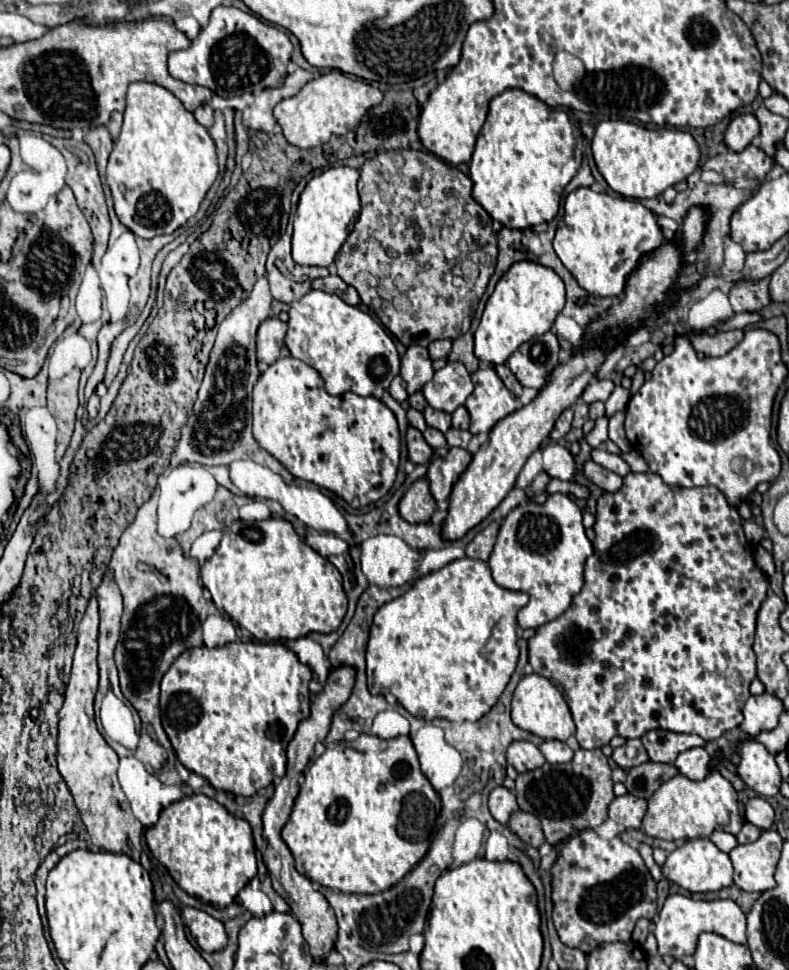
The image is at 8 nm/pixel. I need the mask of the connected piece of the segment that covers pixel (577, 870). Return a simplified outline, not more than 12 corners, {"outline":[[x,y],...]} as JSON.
{"outline":[[570,836],[552,920],[570,948],[630,942],[656,914],[634,846]]}

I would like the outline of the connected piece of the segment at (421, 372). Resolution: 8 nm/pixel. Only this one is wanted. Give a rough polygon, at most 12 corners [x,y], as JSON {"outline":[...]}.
{"outline":[[408,346],[400,376],[408,394],[422,390],[434,376],[424,346]]}

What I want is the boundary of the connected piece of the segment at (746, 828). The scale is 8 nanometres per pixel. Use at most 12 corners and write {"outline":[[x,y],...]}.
{"outline":[[744,822],[736,834],[738,844],[754,842],[760,830],[750,822]]}

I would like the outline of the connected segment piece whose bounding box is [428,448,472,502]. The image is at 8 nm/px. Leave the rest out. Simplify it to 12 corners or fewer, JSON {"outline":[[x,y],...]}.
{"outline":[[450,448],[432,460],[428,480],[432,496],[450,496],[472,454]]}

